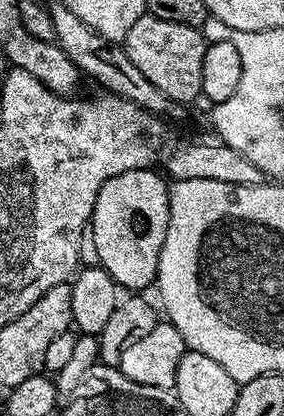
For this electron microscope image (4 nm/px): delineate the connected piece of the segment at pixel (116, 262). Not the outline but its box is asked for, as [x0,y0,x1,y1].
[91,167,170,291]

